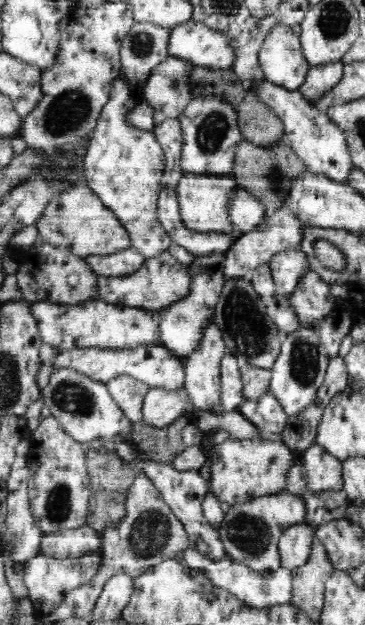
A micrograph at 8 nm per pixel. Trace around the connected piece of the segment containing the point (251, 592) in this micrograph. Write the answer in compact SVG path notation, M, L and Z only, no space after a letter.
M191 548L184 551L183 562L189 572L194 573L201 570L215 587L226 589L231 595L241 599L249 607L263 609L263 607L271 607L271 605L291 602L292 571L284 569L282 566L273 572L255 572L241 563L230 560L229 557L212 561Z

